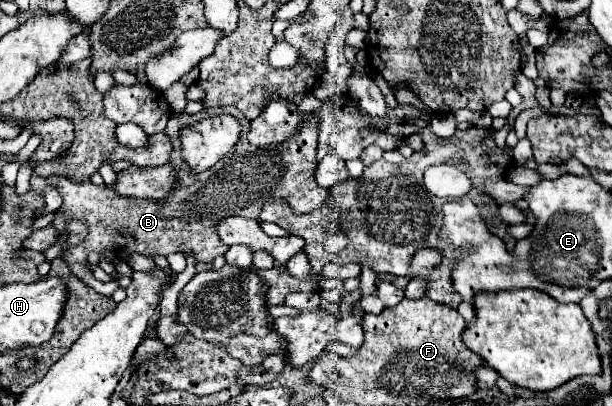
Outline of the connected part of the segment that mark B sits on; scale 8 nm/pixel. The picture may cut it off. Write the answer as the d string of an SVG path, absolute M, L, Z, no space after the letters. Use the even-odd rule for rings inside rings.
M212 107L203 110L203 113L187 115L179 113L170 117L164 130L169 135L173 151L170 164L179 169L175 191L171 193L171 199L165 203L151 201L151 199L135 199L135 197L121 197L115 191L109 191L105 187L97 187L91 181L71 181L63 175L53 175L51 179L33 175L31 177L31 189L35 193L43 193L49 183L55 183L63 195L63 207L59 209L59 215L51 223L61 231L62 236L51 249L47 249L43 255L47 259L55 259L61 255L65 245L65 227L69 219L81 219L87 223L87 239L79 243L77 247L71 247L65 251L63 259L73 263L87 263L89 251L107 251L107 259L123 259L123 253L143 253L143 255L163 255L175 251L193 251L197 261L211 263L217 255L223 255L227 251L227 245L221 243L221 239L215 235L215 223L223 219L223 215L241 215L241 217L253 217L257 219L261 207L269 199L285 199L293 211L297 213L311 213L315 209L321 209L325 203L325 197L329 197L329 191L319 187L313 179L313 173L317 169L315 161L315 127L307 127L307 123L301 123L299 139L291 139L291 143L279 143L279 147L253 147L246 139L249 132L250 121L242 115L237 119L242 127L239 143L235 145L235 151L231 155L231 165L225 165L225 157L213 165L211 169L203 173L193 174L181 155L181 144L178 139L180 131L189 125L203 121L211 116L224 114L229 111L235 115L234 107Z

